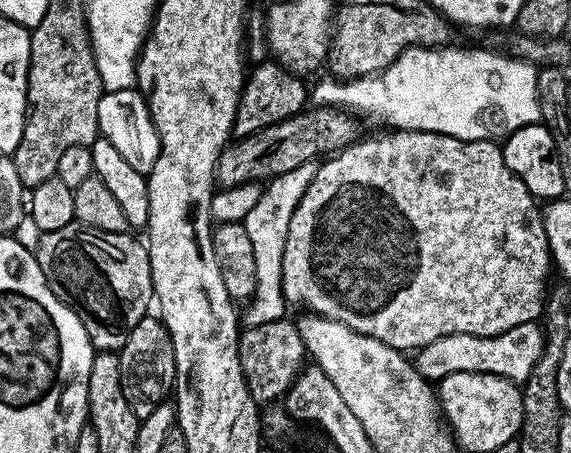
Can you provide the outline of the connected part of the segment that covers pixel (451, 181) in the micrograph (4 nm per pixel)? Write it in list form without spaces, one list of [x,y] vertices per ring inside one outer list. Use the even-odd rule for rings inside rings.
[[[396,129],[388,131],[392,133],[380,133],[377,137],[368,137],[357,139],[344,149],[339,150],[335,155],[329,156],[328,161],[323,166],[317,168],[314,179],[310,183],[310,187],[306,187],[306,195],[302,195],[302,199],[298,203],[298,207],[294,211],[294,219],[290,219],[290,231],[286,235],[286,247],[282,251],[282,287],[284,288],[284,300],[289,306],[305,305],[305,310],[317,313],[319,317],[326,319],[334,319],[338,323],[346,323],[346,327],[350,327],[354,331],[358,331],[367,337],[378,339],[382,343],[386,343],[390,347],[401,351],[418,351],[423,345],[434,343],[434,339],[445,337],[446,335],[454,335],[455,333],[465,333],[466,335],[482,335],[489,337],[490,335],[498,335],[510,331],[514,327],[518,327],[522,323],[530,323],[536,321],[537,318],[545,312],[546,309],[546,292],[544,293],[544,284],[548,281],[548,265],[550,269],[550,254],[548,252],[548,240],[546,239],[546,231],[544,230],[544,219],[542,216],[541,206],[538,204],[537,198],[532,196],[530,190],[526,187],[526,183],[522,183],[522,179],[518,179],[518,175],[514,175],[514,171],[510,171],[510,167],[506,167],[506,159],[504,158],[503,148],[496,141],[463,141],[462,139],[454,139],[450,135],[442,135],[441,133],[427,133],[421,129]]]

